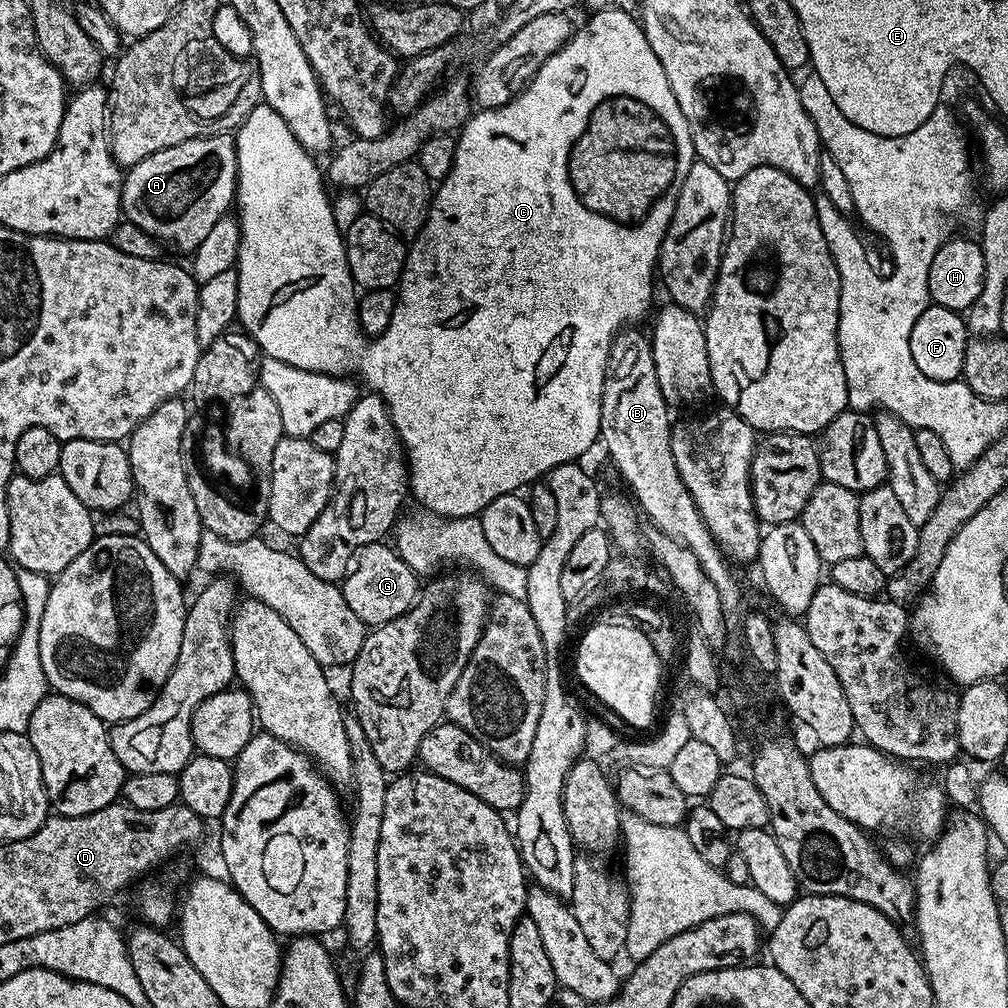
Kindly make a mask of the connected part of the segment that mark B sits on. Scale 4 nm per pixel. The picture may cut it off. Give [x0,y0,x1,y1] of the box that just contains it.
[599,326,740,610]

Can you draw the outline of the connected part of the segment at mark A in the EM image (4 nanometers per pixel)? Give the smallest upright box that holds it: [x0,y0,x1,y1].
[120,130,236,254]

